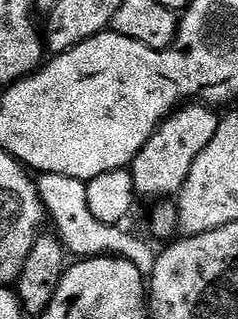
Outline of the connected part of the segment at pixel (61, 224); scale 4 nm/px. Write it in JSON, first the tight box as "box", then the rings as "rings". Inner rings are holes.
{"box":[37,173,156,275],"rings":[[[40,173],[37,177],[39,186],[39,198],[42,199],[44,208],[49,214],[49,221],[53,226],[54,232],[57,234],[60,241],[63,242],[63,248],[68,254],[74,255],[79,259],[89,257],[106,257],[108,255],[118,255],[129,259],[135,263],[140,271],[145,275],[150,274],[151,268],[155,266],[156,250],[151,250],[145,242],[139,237],[126,237],[122,233],[122,228],[119,225],[106,225],[101,223],[101,219],[97,219],[97,215],[93,215],[93,211],[89,211],[89,191],[87,190],[87,182],[70,177],[69,175],[53,175],[52,173]]]}

